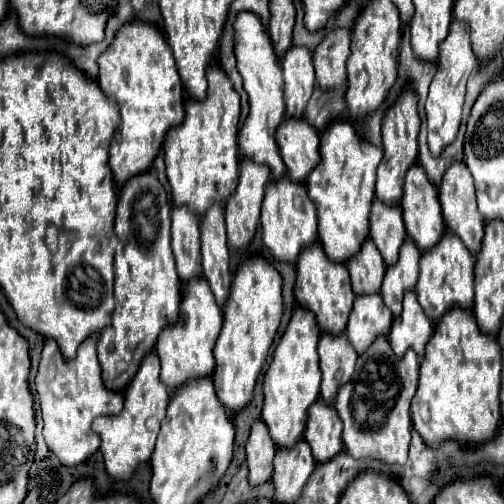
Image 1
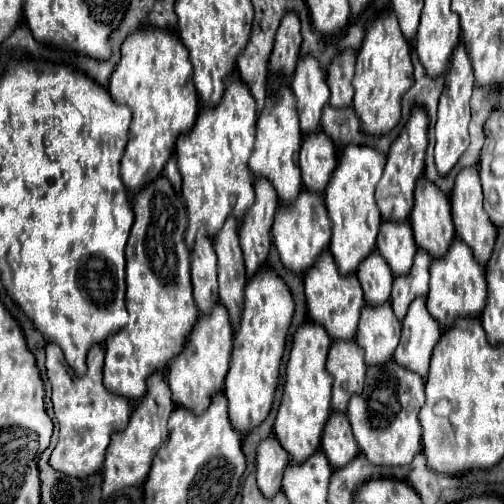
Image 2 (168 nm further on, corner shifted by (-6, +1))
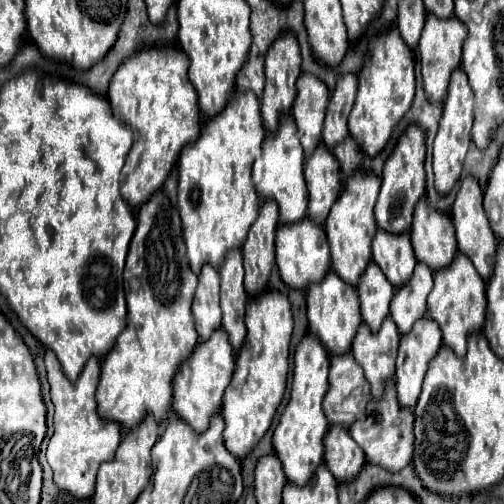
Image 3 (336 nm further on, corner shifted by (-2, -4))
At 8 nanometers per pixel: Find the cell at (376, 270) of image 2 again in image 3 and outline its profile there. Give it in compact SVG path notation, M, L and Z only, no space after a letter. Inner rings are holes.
M370 262L368 270L364 272L364 278L360 278L358 296L362 318L368 324L368 328L376 334L384 318L388 316L388 306L394 296L394 286L386 280L376 262Z

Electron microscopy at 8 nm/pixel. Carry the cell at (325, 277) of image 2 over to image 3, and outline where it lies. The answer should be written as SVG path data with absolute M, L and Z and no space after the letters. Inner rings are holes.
M332 270L324 276L324 280L314 282L308 286L306 292L308 300L308 322L310 322L310 332L320 338L324 348L330 354L346 354L352 348L352 340L358 332L358 326L362 322L360 318L360 300L356 294L354 286L348 286L342 282Z

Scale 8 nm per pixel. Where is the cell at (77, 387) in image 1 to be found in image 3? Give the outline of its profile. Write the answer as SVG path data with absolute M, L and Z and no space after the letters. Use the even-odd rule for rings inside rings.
M52 350L46 352L46 372L50 382L50 394L54 404L54 434L48 442L46 458L48 464L54 470L54 484L60 490L70 492L74 498L84 500L94 494L94 480L96 472L102 462L114 460L116 448L120 444L120 426L116 422L104 422L96 414L96 386L100 380L100 360L90 358L88 366L80 374L76 382L70 382L66 376L62 376L60 362Z

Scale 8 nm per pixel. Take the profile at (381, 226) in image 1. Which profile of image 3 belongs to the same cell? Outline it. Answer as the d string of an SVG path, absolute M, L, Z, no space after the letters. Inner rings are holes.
M378 230L372 242L372 258L394 288L404 286L412 278L416 266L410 234L388 234Z

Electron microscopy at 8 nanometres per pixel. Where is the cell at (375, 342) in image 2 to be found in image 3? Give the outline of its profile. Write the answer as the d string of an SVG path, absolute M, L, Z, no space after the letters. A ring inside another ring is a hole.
M386 318L378 334L372 334L368 326L360 324L356 334L356 342L352 344L352 354L360 366L364 366L364 374L372 386L372 396L380 400L384 396L384 388L388 380L394 380L394 362L398 354L400 334L392 318Z

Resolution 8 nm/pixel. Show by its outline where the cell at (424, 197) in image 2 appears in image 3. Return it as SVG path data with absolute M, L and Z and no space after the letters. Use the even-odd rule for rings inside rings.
M422 198L414 210L412 246L418 262L424 262L432 270L450 266L458 252L452 218L432 210L426 198Z

